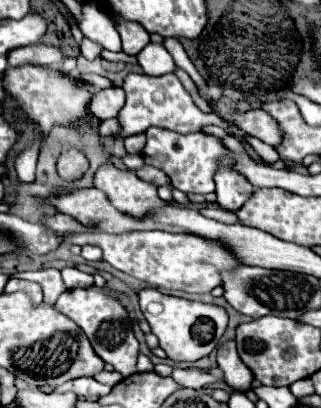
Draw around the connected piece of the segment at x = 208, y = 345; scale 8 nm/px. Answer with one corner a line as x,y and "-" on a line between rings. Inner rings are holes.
140,289
138,291
140,309
150,323
152,333
158,337
160,347
166,351
172,361
188,361
194,363
212,353
212,349
220,343
222,333
228,325
228,315
224,307
204,301
190,301
174,295
164,295
158,289

